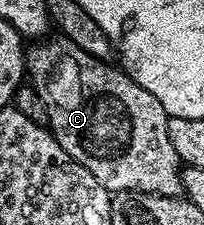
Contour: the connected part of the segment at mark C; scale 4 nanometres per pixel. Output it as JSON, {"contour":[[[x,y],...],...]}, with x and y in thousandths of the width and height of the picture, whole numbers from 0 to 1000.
{"contour":[[[299,164],[211,169],[118,244],[142,364],[235,484],[235,578],[525,849],[701,849],[750,867],[897,862],[882,711],[824,609],[804,467],[554,276],[412,236]]]}

